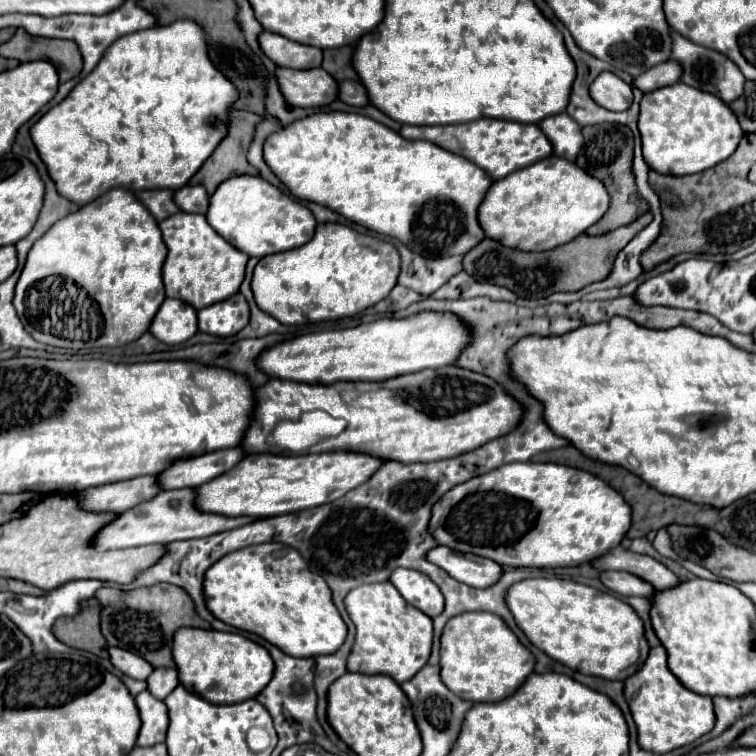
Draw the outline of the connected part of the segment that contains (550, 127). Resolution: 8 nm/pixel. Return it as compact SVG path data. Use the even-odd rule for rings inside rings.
M568 113L546 117L538 125L544 131L544 135L550 139L556 157L564 157L568 161L576 159L584 141L582 141L580 125Z

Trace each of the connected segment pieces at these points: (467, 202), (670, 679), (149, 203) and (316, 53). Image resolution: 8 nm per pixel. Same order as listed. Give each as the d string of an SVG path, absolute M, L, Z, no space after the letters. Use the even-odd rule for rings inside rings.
M320 111L296 121L296 125L288 125L288 129L280 129L280 133L272 133L264 141L264 161L296 197L330 207L370 231L396 237L424 257L464 255L484 239L476 213L492 183L490 177L456 153L444 151L430 141L408 141L360 113Z
M662 645L652 647L640 671L624 679L624 697L630 705L632 719L638 729L640 747L652 753L668 753L672 749L688 745L706 735L714 725L712 697L692 693L672 675L666 663L666 649Z
M154 189L154 191L138 191L136 197L146 205L146 209L152 213L156 221L164 221L164 217L170 217L178 213L180 209L176 207L172 199L172 191L168 189Z
M260 33L260 49L268 59L272 59L278 67L290 69L314 69L322 63L322 49L300 45L280 37L276 33Z

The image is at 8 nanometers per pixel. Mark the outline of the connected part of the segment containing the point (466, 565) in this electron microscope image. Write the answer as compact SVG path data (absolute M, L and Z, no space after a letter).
M434 547L426 553L426 559L442 569L446 569L448 575L452 575L456 581L484 589L488 585L494 585L500 575L502 567L490 559L482 559L476 555L456 553L448 547Z

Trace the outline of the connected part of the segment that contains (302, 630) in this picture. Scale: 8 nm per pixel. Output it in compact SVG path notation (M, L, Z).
M260 543L224 555L204 575L204 601L216 619L266 639L290 657L328 655L338 649L346 637L346 625L332 603L332 591L326 581L318 573L312 573L304 557L288 545Z

